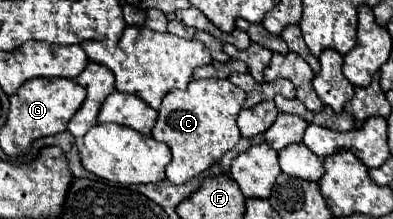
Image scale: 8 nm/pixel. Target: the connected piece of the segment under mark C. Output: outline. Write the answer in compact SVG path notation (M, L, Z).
M190 80L186 90L172 90L164 96L162 108L158 110L158 120L152 130L152 138L158 142L164 142L172 150L172 162L166 166L166 178L172 184L184 184L210 168L214 162L218 162L228 150L232 150L240 140L240 130L236 126L236 116L242 110L244 104L244 90L234 86L230 80Z

